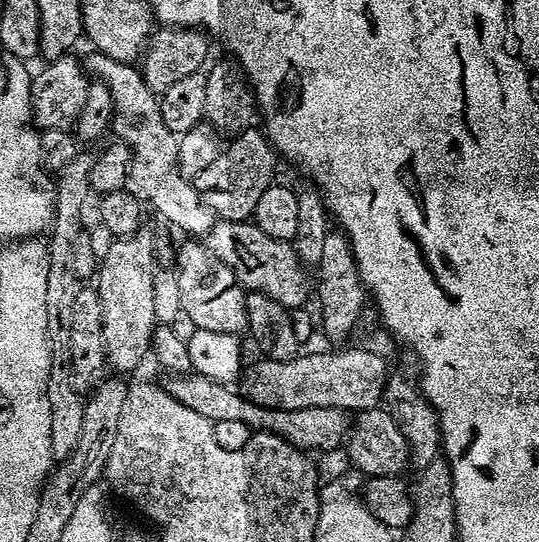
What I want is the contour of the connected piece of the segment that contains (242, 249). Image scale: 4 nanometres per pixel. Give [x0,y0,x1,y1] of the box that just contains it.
[206,221,310,309]

